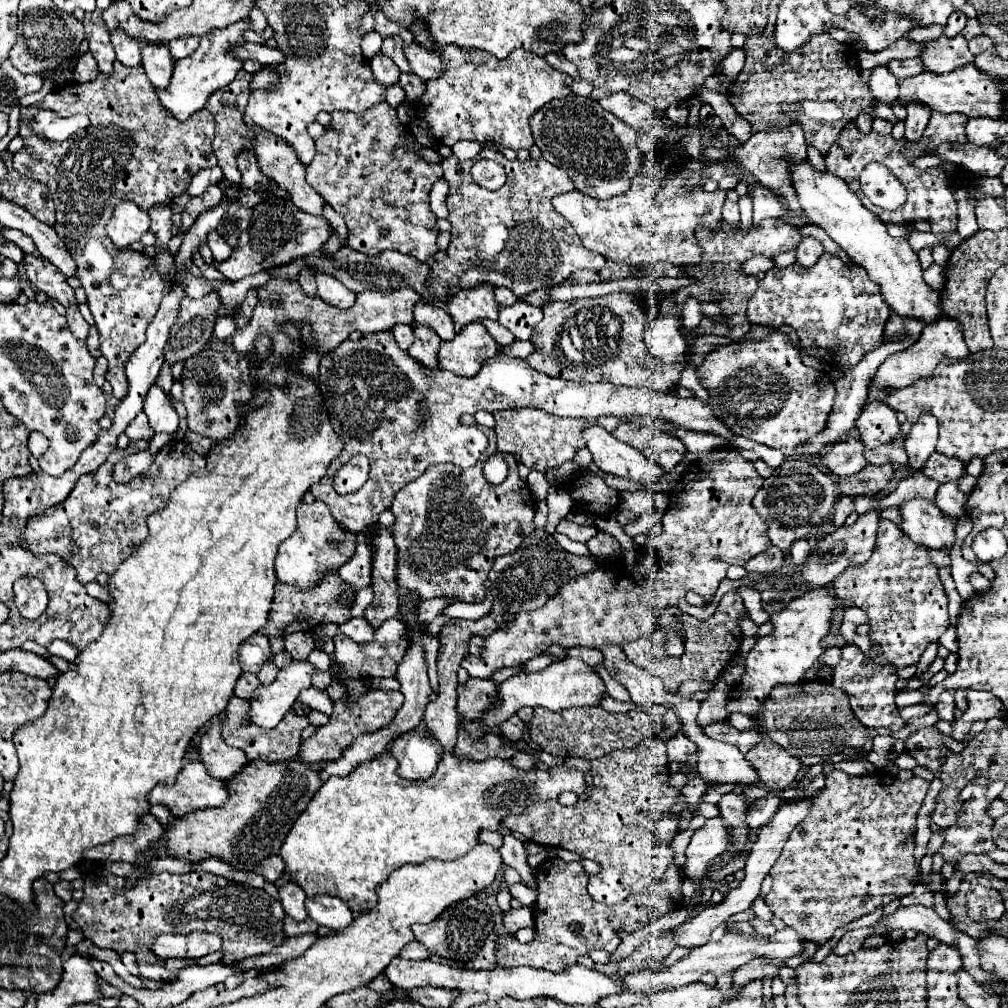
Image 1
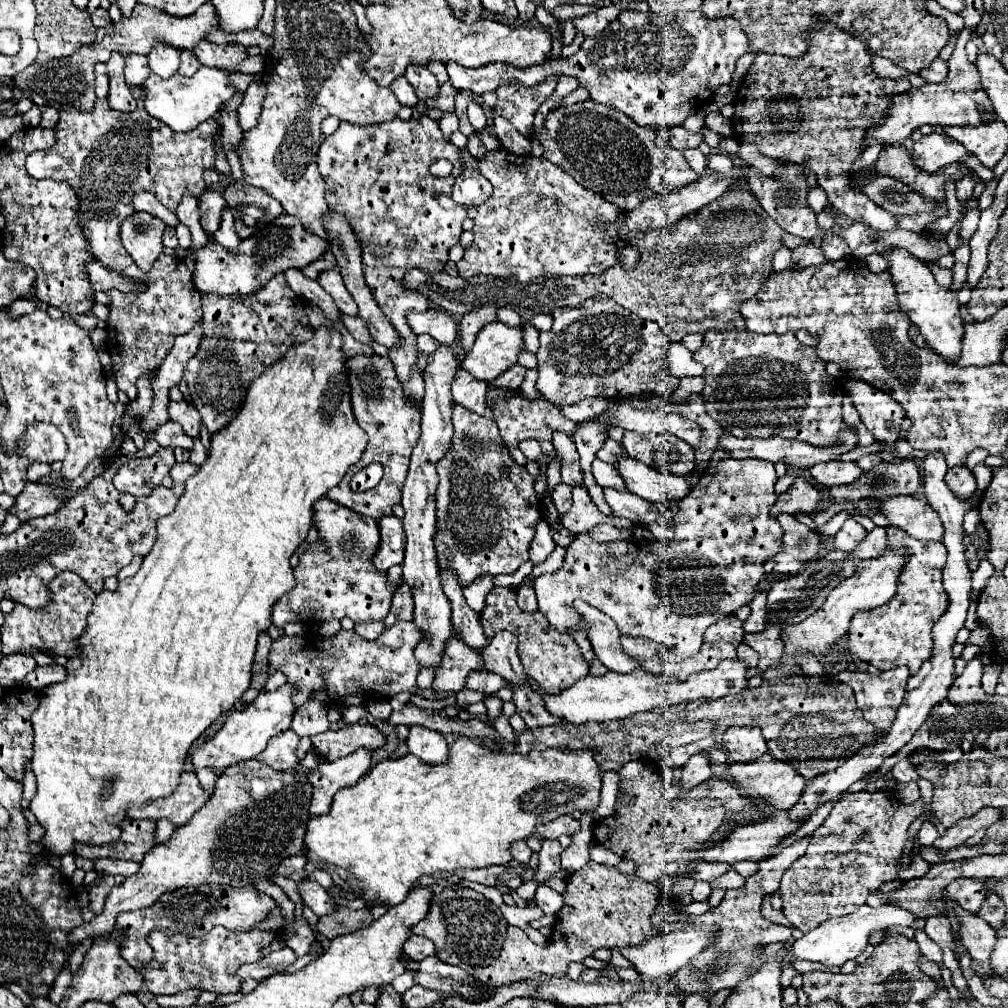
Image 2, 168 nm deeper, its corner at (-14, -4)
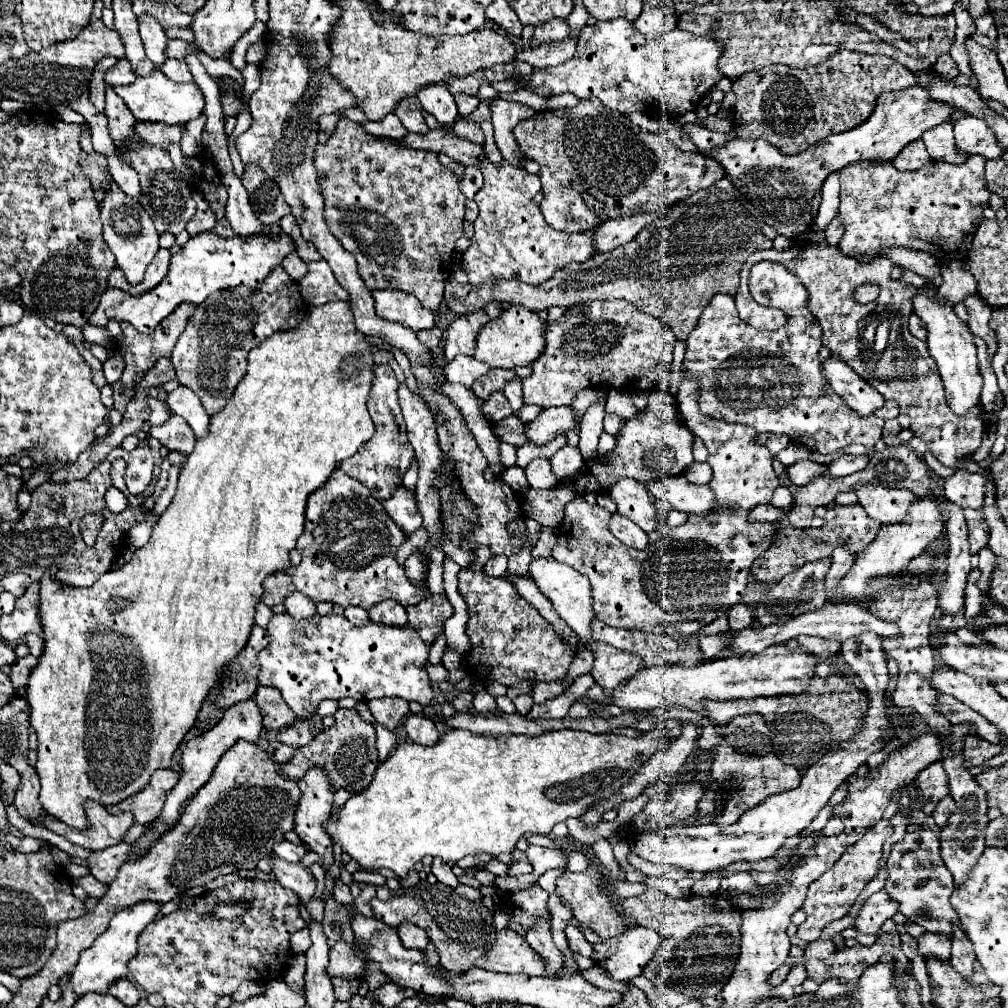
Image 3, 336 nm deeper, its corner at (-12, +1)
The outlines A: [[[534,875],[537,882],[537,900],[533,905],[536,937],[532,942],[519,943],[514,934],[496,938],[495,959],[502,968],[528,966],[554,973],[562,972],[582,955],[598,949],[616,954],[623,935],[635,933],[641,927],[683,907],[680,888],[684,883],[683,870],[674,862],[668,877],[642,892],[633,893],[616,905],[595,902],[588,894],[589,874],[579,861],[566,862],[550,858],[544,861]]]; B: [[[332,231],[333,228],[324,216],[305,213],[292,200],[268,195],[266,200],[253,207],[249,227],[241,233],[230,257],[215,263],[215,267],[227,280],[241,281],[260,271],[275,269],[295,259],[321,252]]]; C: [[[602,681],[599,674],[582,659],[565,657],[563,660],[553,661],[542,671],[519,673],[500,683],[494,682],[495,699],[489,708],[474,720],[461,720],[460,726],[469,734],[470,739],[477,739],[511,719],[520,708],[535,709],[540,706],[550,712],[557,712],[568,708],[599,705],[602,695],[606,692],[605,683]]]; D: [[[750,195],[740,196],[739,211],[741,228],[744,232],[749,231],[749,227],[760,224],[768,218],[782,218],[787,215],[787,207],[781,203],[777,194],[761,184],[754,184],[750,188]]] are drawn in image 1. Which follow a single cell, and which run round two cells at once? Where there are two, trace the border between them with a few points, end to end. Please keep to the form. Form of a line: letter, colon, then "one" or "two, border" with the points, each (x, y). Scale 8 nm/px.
A: one
B: one
C: one
D: two, border (750, 195), (752, 209), (753, 223)

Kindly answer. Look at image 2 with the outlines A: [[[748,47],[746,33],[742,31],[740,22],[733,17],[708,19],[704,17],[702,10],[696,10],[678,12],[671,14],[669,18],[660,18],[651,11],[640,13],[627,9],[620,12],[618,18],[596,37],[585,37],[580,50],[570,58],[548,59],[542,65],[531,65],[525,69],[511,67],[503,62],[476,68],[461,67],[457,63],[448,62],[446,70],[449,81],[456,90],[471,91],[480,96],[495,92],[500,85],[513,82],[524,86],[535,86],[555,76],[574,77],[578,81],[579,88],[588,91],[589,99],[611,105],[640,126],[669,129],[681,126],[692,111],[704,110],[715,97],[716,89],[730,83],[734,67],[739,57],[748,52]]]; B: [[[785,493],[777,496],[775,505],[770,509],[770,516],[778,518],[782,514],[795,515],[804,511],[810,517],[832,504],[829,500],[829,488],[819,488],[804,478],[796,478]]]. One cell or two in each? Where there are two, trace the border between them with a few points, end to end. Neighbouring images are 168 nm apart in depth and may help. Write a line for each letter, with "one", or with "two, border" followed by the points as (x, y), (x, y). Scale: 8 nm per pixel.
A: one
B: one

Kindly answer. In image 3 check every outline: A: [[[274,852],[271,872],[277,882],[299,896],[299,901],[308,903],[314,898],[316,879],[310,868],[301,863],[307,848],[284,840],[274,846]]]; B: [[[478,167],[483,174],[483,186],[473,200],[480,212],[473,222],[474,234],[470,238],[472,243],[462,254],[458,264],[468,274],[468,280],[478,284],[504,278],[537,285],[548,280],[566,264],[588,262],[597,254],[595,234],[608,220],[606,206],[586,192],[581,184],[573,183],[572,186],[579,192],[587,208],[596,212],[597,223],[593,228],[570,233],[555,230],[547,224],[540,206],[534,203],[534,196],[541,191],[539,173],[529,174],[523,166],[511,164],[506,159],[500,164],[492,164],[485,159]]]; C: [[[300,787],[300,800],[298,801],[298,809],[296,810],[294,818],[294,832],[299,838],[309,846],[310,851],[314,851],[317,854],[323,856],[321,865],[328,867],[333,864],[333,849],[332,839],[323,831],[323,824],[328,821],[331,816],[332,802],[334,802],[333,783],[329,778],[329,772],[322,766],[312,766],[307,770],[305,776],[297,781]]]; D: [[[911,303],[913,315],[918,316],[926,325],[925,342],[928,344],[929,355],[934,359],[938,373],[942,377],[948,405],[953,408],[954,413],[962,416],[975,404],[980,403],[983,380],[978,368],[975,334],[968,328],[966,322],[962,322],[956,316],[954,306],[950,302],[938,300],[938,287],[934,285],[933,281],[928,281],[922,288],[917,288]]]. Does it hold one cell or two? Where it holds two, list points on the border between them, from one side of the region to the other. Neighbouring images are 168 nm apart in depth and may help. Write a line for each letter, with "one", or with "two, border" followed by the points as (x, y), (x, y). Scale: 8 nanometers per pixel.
A: two, border (274, 857), (279, 856), (292, 863), (300, 863)
B: one
C: one
D: one

